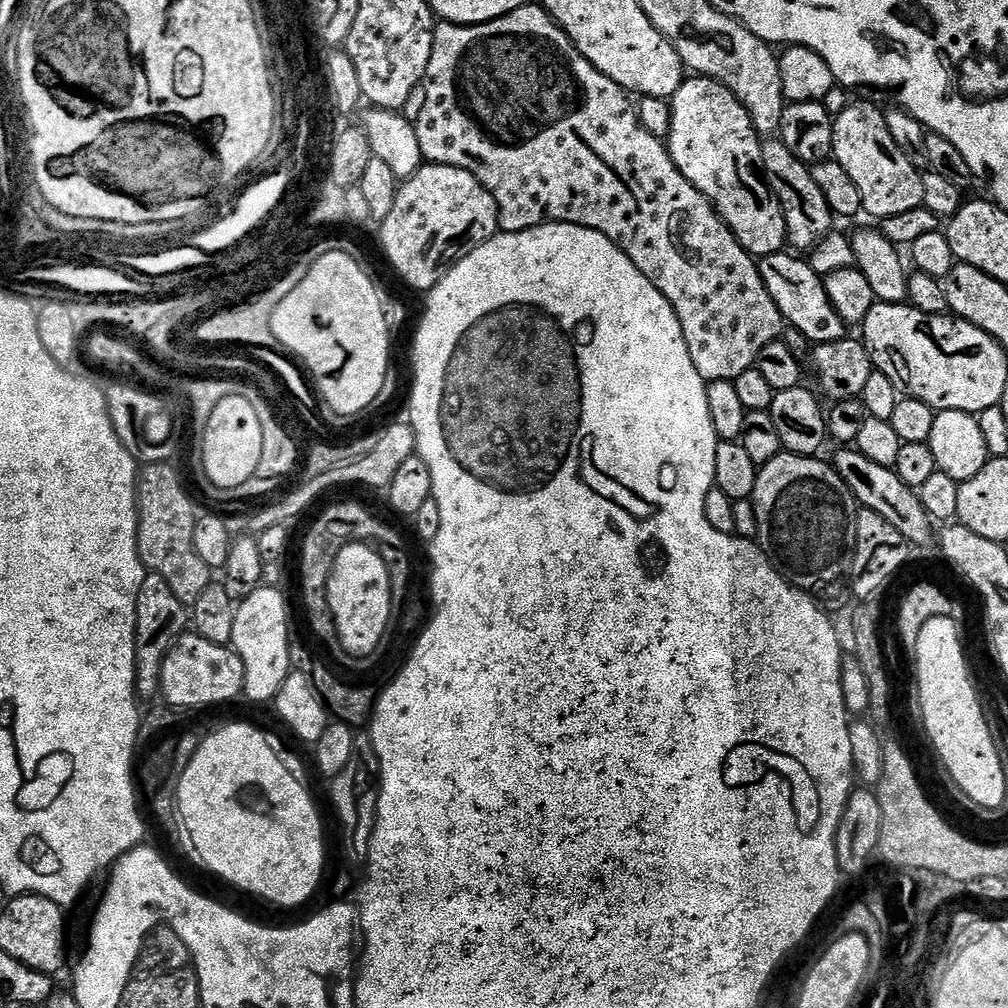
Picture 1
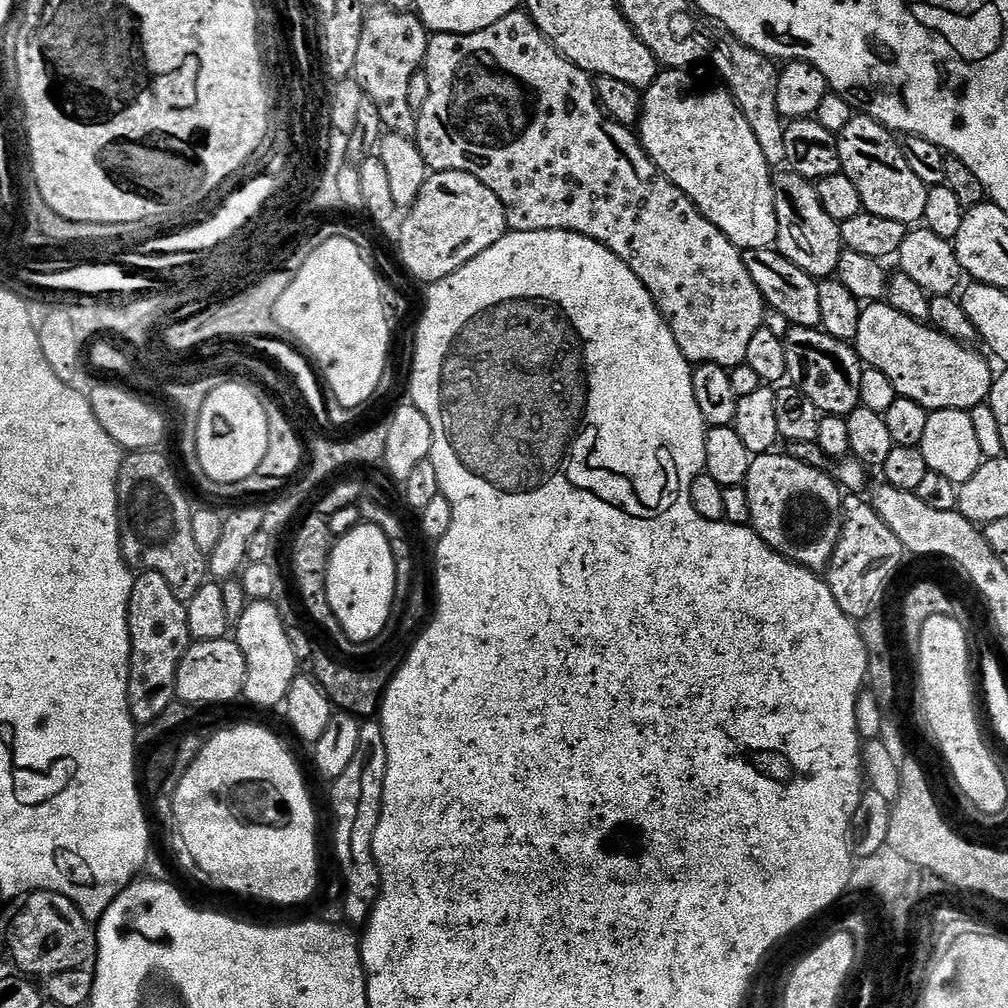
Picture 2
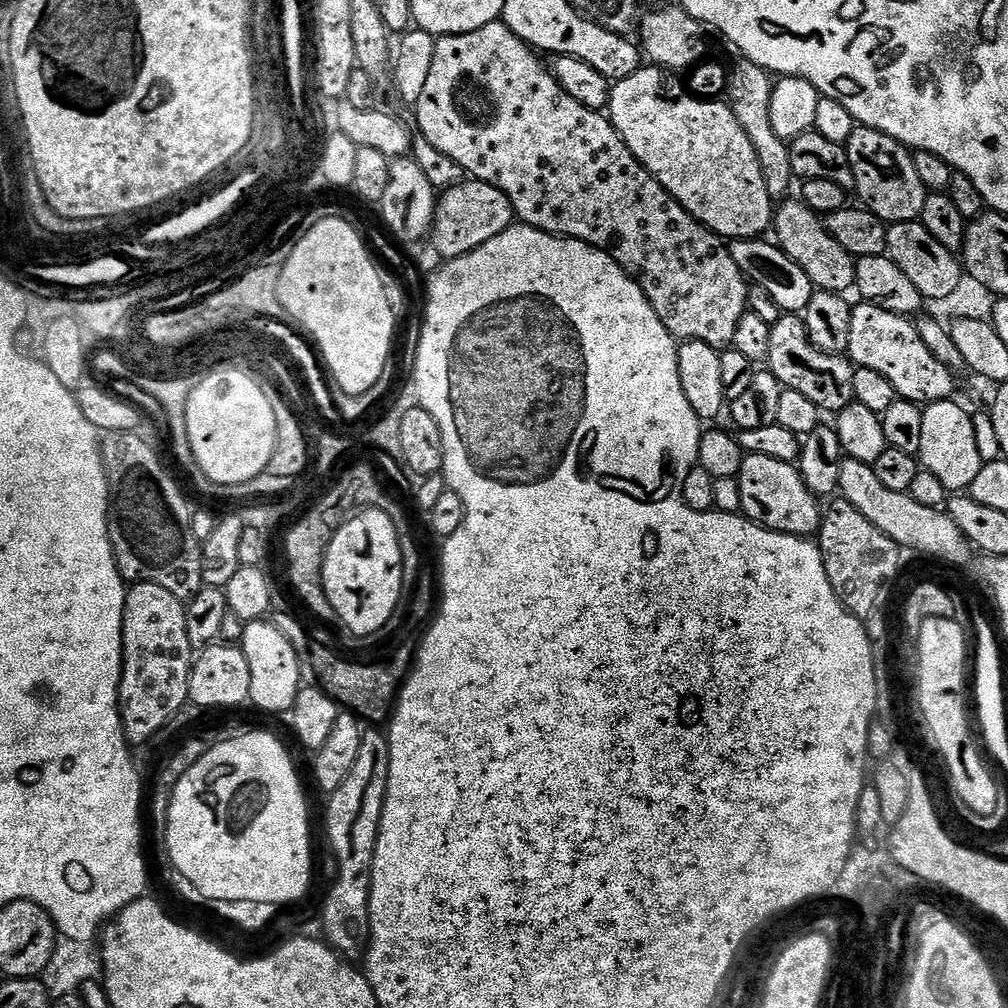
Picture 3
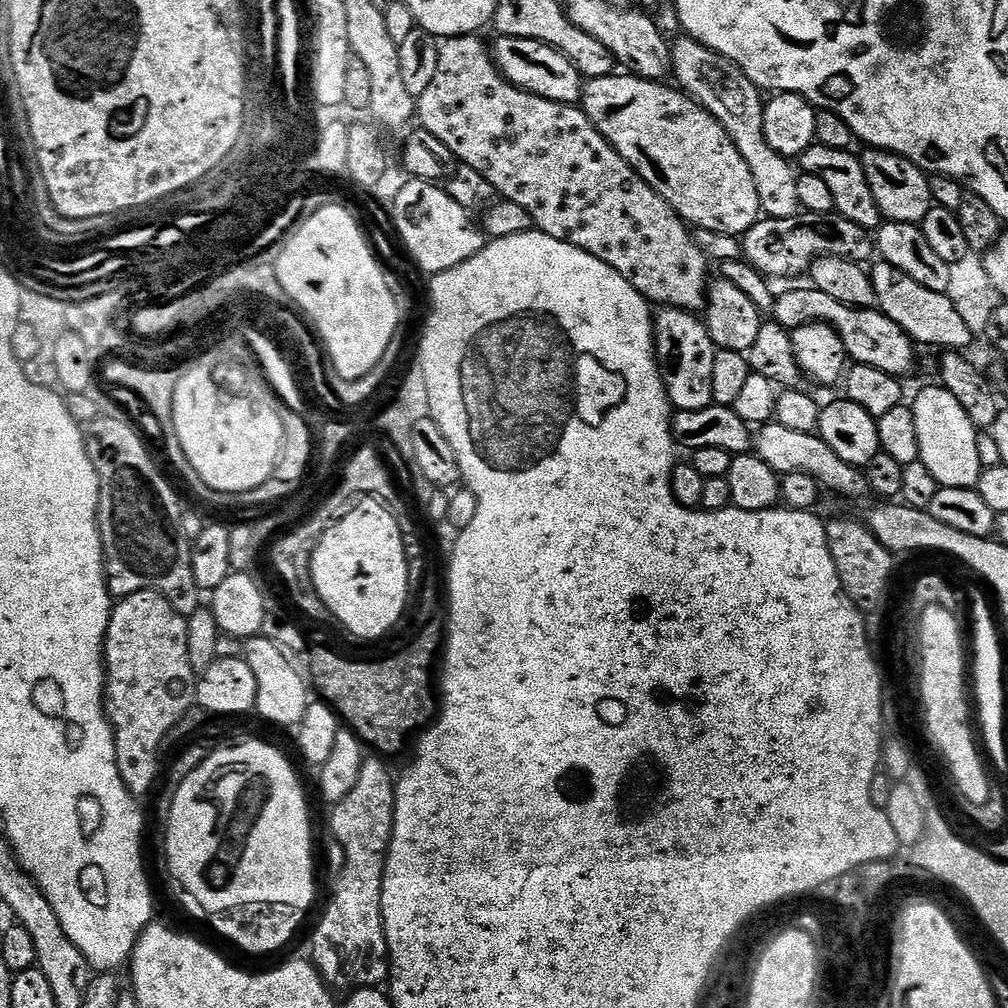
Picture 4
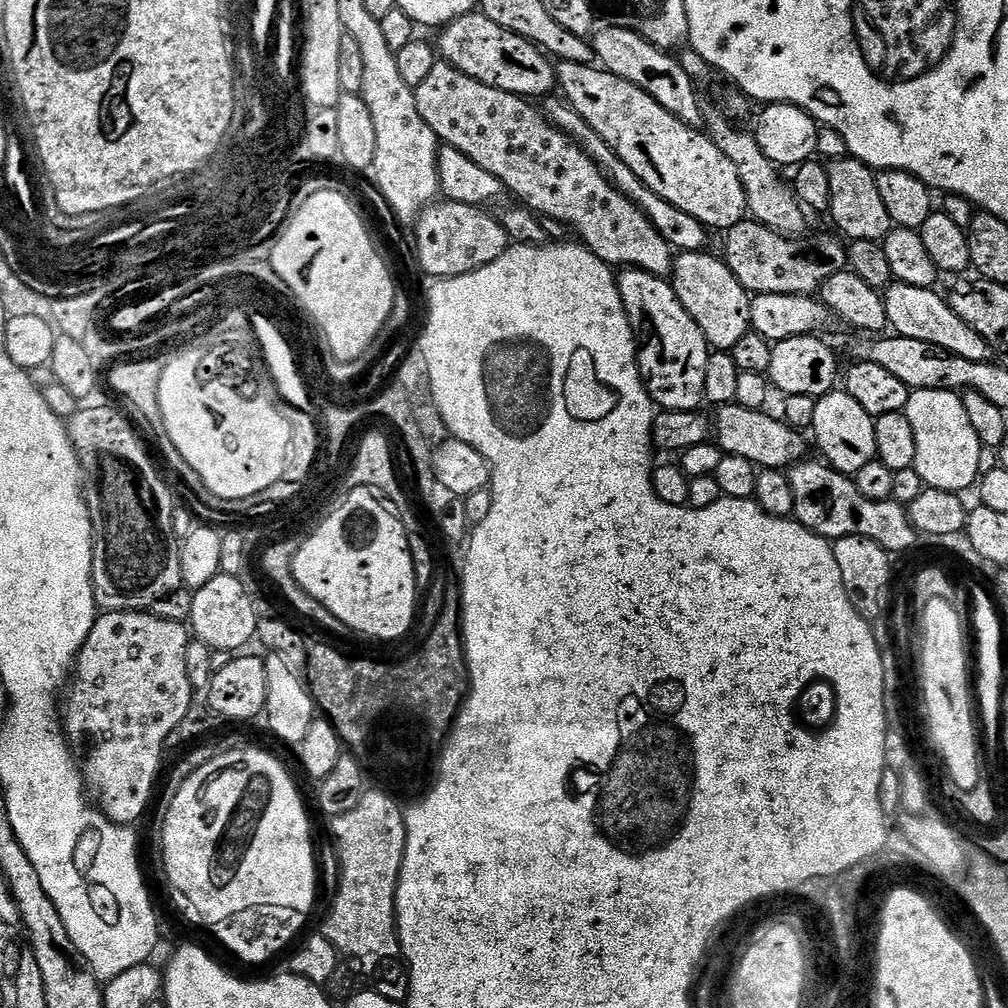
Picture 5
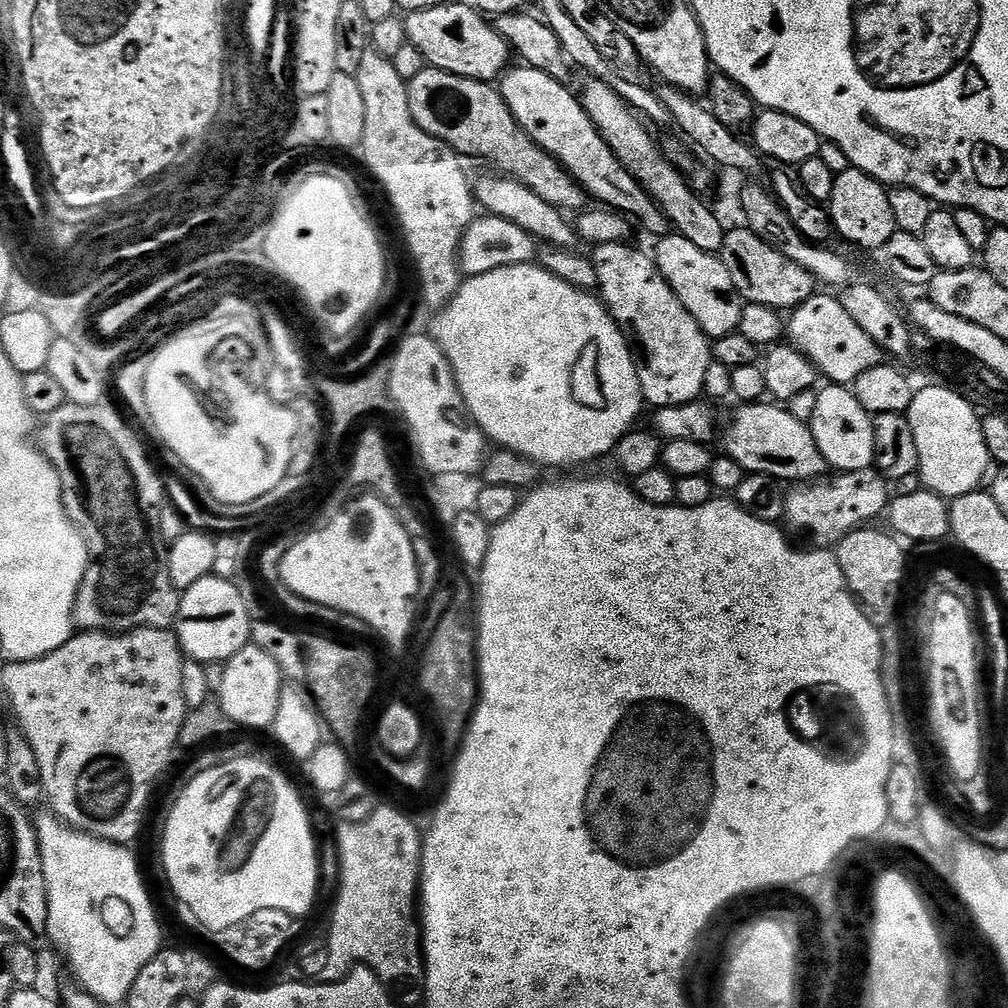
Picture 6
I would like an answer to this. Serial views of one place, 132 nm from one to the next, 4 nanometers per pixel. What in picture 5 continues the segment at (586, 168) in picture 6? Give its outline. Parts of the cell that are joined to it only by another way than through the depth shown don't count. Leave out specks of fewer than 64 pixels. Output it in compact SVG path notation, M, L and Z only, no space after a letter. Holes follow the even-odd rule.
M552 98L547 101L547 103L549 102L548 108L546 107L547 119L551 120L567 136L571 136L587 152L589 158L592 159L592 163L596 164L600 168L600 171L612 181L613 186L623 196L627 196L628 199L633 200L648 215L648 220L654 226L654 230L658 230L658 234L662 234L662 238L666 238L668 247L680 252L705 251L706 245L704 243L707 242L708 236L710 236L709 229L705 228L702 222L698 222L698 218L690 218L690 214L686 214L682 210L670 206L661 196L654 194L630 170L630 166L626 166L626 162L622 162L622 158L618 158L615 150L572 109L571 104L560 98L557 98L557 100L554 99Z

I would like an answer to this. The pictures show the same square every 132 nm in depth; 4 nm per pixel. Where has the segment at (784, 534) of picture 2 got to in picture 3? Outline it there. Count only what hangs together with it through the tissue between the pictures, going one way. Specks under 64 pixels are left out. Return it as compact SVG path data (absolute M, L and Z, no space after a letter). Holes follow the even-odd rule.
M745 455L738 479L742 490L740 512L755 524L791 536L812 538L819 533L822 504L806 490L806 482L802 482L796 464L778 462L778 458Z

